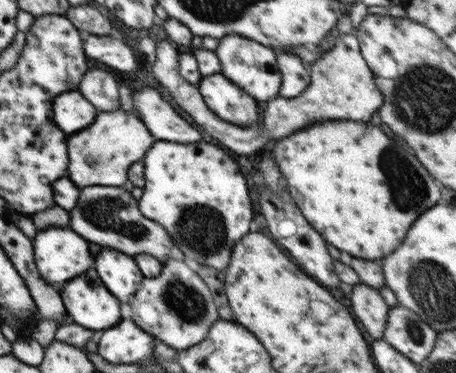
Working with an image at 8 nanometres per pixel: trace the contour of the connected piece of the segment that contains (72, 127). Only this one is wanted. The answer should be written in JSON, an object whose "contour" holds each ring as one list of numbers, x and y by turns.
{"contour":[[78,90,60,93,54,98,54,121,67,135,87,128,96,119,97,114,97,110]]}

